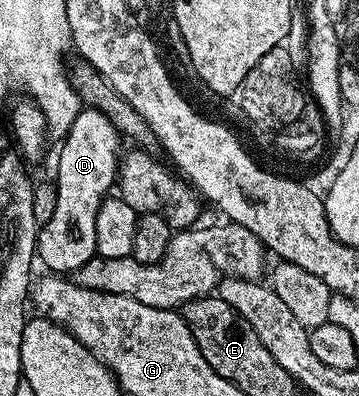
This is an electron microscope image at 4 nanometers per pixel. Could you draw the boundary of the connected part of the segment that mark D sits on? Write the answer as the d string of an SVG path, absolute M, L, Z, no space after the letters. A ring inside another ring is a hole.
M83 107L61 141L56 177L56 210L47 224L40 228L36 245L37 259L41 263L43 260L51 273L65 273L65 268L77 270L95 259L98 250L96 218L103 200L116 184L120 159L118 140L120 133L104 113Z

